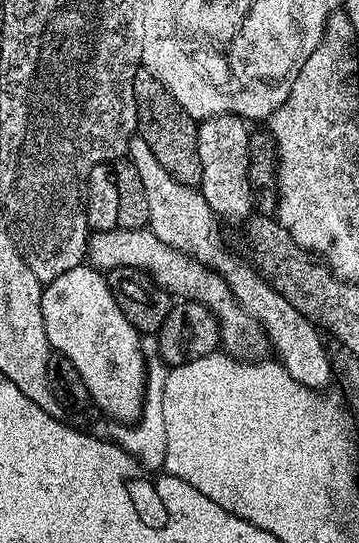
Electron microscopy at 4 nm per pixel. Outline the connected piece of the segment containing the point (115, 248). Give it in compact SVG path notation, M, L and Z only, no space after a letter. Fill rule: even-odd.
M116 226L112 231L94 231L89 237L87 259L92 266L108 273L116 267L130 267L147 273L164 291L178 300L193 300L213 311L220 331L220 346L224 354L234 359L261 361L267 355L267 336L257 322L235 300L225 279L216 271L210 271L198 259L192 259L181 251L171 249L148 229L123 229Z

